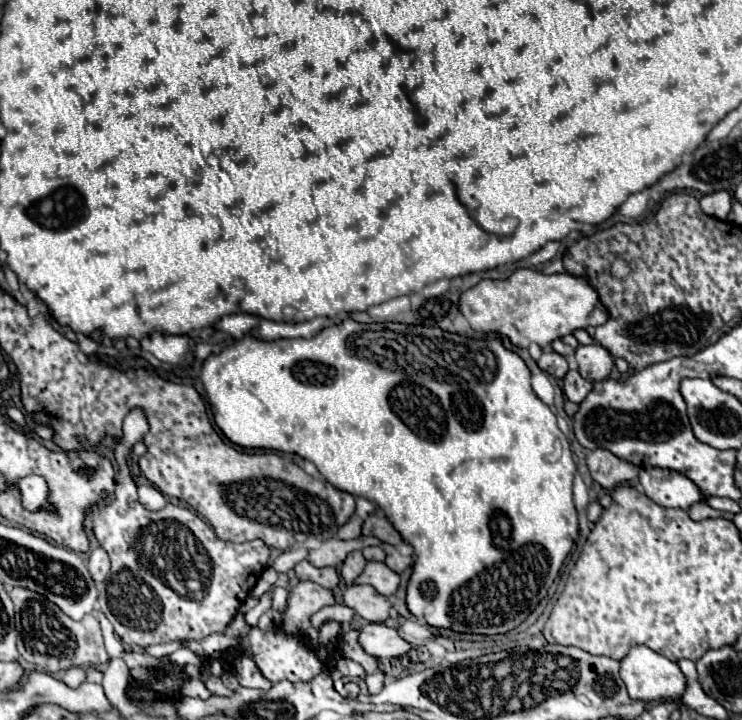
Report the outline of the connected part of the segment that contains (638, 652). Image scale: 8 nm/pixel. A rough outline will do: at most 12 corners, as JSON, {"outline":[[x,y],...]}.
{"outline":[[647,646],[621,660],[621,680],[631,698],[679,698],[679,666]]}

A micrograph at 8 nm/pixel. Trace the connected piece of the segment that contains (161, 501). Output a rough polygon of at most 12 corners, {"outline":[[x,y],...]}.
{"outline":[[151,484],[139,486],[139,502],[147,510],[161,510],[165,496]]}

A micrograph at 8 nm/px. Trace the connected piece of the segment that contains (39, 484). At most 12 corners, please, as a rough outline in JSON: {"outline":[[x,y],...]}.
{"outline":[[41,476],[19,482],[27,510],[47,506],[47,484]]}

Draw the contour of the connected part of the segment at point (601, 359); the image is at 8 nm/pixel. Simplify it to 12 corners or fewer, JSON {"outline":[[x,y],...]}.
{"outline":[[599,344],[579,346],[575,360],[589,382],[607,378],[611,354]]}

